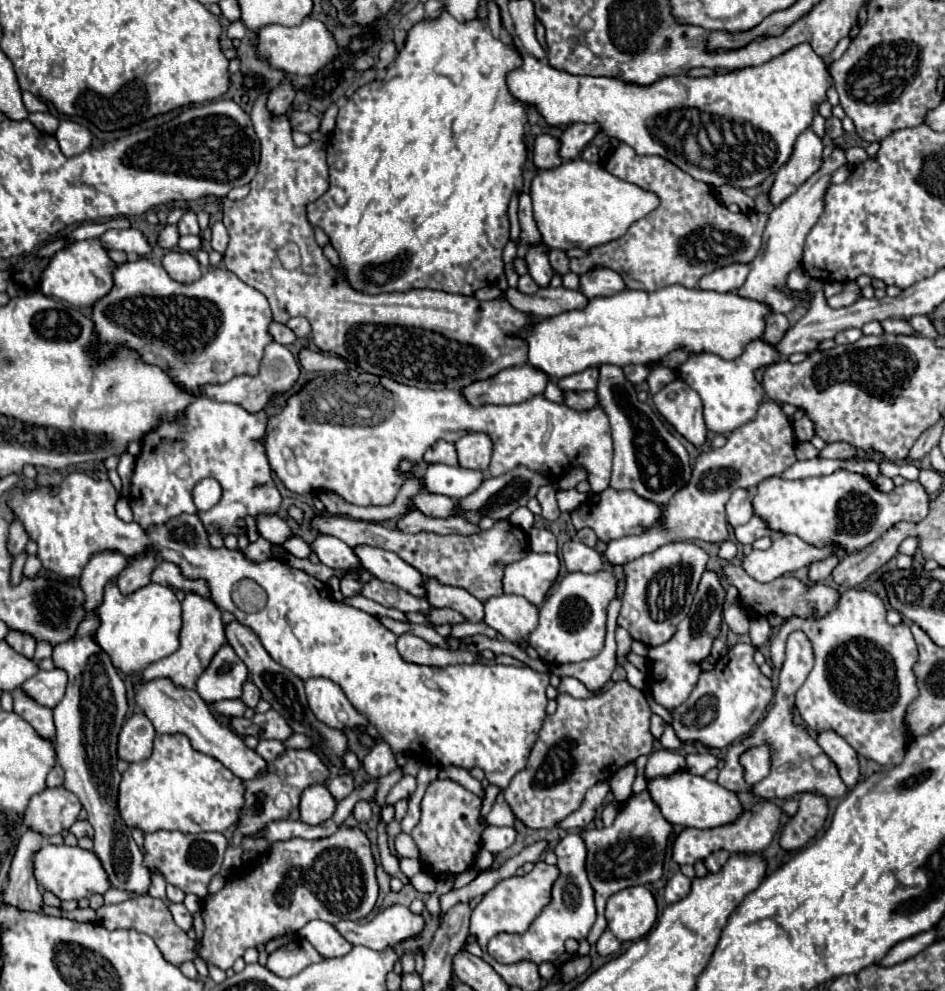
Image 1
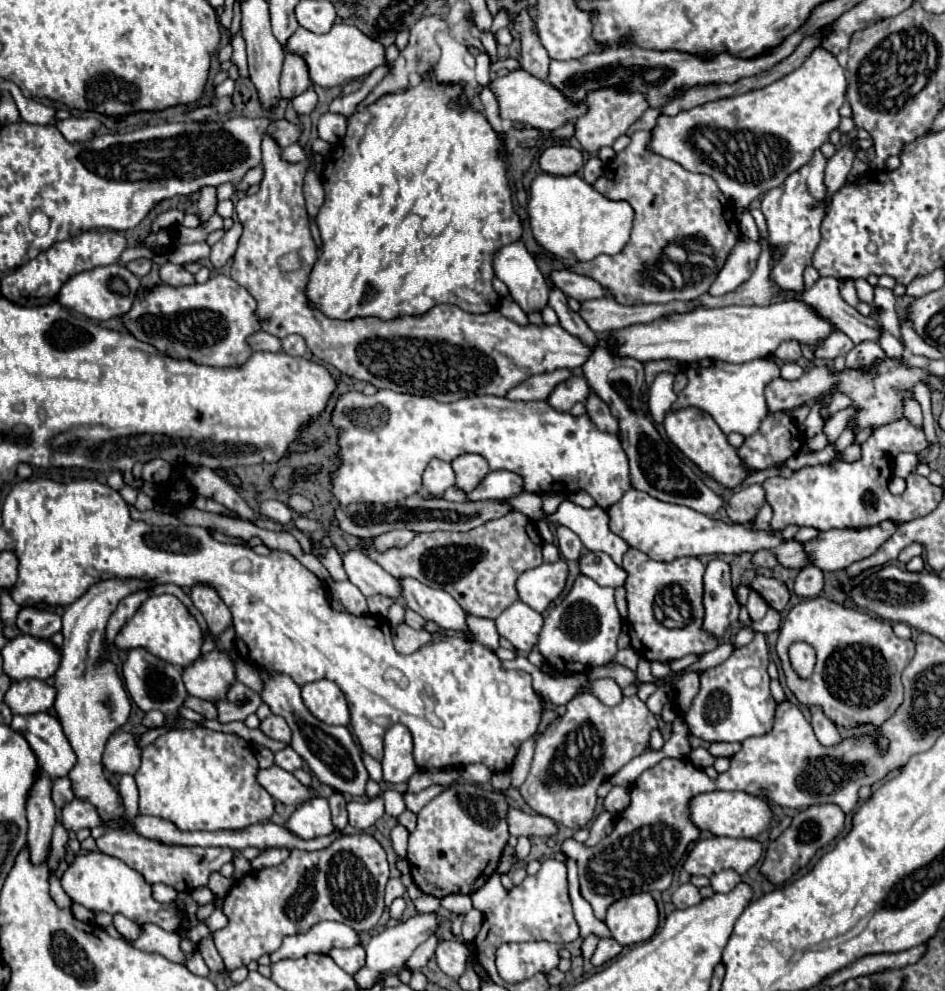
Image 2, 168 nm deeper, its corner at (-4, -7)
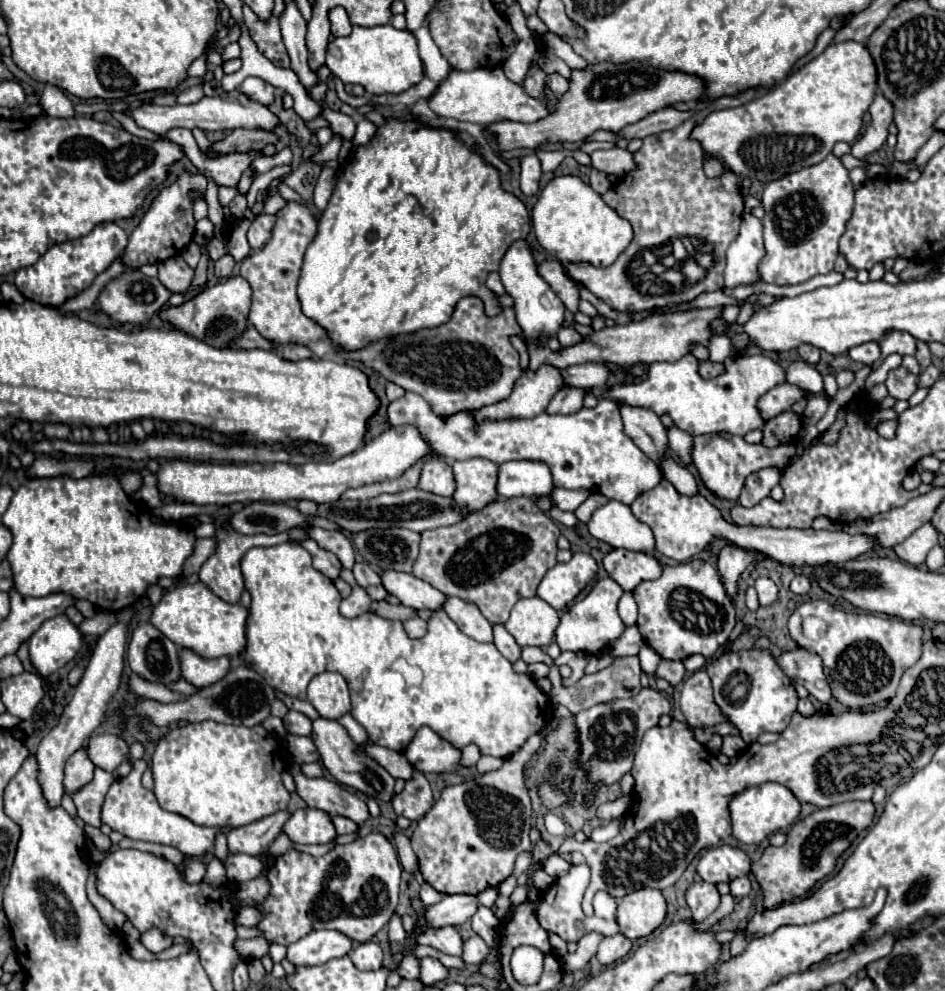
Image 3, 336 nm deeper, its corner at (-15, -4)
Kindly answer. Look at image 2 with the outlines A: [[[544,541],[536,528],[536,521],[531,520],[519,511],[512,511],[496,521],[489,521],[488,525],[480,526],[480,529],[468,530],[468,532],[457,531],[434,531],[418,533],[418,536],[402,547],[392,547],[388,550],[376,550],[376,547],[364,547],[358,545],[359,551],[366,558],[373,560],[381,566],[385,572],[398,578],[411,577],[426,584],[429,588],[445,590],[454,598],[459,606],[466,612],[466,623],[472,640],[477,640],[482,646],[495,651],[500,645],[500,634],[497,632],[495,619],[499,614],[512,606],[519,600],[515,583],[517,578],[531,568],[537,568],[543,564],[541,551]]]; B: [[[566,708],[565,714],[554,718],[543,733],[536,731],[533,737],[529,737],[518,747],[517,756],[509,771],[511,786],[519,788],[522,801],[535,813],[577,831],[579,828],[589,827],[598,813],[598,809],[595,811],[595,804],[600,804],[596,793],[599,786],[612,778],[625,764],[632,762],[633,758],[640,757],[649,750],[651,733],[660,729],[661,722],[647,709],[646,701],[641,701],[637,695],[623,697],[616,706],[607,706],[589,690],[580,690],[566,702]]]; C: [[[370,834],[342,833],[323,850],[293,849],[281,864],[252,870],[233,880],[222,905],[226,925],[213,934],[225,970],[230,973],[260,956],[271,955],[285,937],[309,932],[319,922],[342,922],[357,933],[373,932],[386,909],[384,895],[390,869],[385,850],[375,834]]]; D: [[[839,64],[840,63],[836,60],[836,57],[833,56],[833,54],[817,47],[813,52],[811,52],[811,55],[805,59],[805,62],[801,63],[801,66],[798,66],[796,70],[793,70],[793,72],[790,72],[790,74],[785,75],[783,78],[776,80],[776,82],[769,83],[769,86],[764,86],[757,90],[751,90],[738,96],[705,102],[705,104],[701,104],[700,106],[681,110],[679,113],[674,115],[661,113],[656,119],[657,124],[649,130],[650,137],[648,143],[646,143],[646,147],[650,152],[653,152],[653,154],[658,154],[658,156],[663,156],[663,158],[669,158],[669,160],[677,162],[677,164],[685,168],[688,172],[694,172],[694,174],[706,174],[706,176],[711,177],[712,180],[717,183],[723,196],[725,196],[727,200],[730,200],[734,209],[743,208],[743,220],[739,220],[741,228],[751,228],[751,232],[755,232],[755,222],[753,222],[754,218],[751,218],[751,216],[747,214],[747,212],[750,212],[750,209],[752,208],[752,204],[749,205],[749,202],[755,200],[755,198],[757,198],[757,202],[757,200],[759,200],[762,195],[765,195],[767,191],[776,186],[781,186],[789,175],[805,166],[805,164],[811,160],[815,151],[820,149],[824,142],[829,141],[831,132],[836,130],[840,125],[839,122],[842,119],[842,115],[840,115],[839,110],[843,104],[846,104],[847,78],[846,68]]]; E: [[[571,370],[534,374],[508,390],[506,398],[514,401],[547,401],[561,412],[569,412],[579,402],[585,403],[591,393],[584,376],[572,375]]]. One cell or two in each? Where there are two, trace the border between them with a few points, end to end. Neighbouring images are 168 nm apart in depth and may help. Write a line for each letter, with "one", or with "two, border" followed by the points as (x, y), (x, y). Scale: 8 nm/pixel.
A: two, border (466, 613), (488, 617), (493, 621)
B: two, border (540, 733), (534, 747), (528, 774), (519, 788)
C: one
D: one
E: two, border (572, 375), (561, 381), (546, 400)

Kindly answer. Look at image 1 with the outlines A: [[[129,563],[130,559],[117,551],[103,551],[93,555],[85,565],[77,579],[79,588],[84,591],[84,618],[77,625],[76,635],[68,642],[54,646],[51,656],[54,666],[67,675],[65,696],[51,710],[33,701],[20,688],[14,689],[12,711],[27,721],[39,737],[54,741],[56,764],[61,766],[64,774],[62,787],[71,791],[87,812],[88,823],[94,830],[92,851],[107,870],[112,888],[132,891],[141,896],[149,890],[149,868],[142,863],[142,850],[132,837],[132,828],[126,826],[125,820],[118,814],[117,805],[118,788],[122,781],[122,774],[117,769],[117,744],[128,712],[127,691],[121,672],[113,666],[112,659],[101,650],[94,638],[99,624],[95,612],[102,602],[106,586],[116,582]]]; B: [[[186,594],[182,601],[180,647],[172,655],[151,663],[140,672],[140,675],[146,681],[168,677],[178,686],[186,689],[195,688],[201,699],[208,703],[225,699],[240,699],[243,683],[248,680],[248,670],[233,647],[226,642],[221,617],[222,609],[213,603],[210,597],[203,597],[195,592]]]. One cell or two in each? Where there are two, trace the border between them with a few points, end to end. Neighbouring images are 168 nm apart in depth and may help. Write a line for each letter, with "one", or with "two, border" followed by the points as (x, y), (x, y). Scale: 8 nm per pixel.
A: two, border (52, 710), (55, 727), (54, 740)
B: two, border (226, 642), (213, 654), (208, 664), (198, 675), (194, 681), (195, 687)

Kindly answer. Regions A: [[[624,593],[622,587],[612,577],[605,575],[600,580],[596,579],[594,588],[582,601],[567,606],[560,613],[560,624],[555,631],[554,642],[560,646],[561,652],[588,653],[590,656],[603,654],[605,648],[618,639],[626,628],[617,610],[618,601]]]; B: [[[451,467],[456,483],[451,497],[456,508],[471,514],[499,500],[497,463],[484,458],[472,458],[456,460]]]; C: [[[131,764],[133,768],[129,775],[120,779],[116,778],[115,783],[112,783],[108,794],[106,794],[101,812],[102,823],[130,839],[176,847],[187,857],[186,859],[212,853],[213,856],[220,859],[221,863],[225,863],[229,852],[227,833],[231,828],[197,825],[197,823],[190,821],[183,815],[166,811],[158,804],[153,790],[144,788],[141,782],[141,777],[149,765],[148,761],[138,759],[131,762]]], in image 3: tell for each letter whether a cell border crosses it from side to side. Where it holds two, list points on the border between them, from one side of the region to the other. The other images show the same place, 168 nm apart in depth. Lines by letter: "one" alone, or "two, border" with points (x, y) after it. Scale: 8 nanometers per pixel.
A: one
B: one
C: two, border (226, 834), (220, 831), (214, 837), (214, 849), (212, 852)

